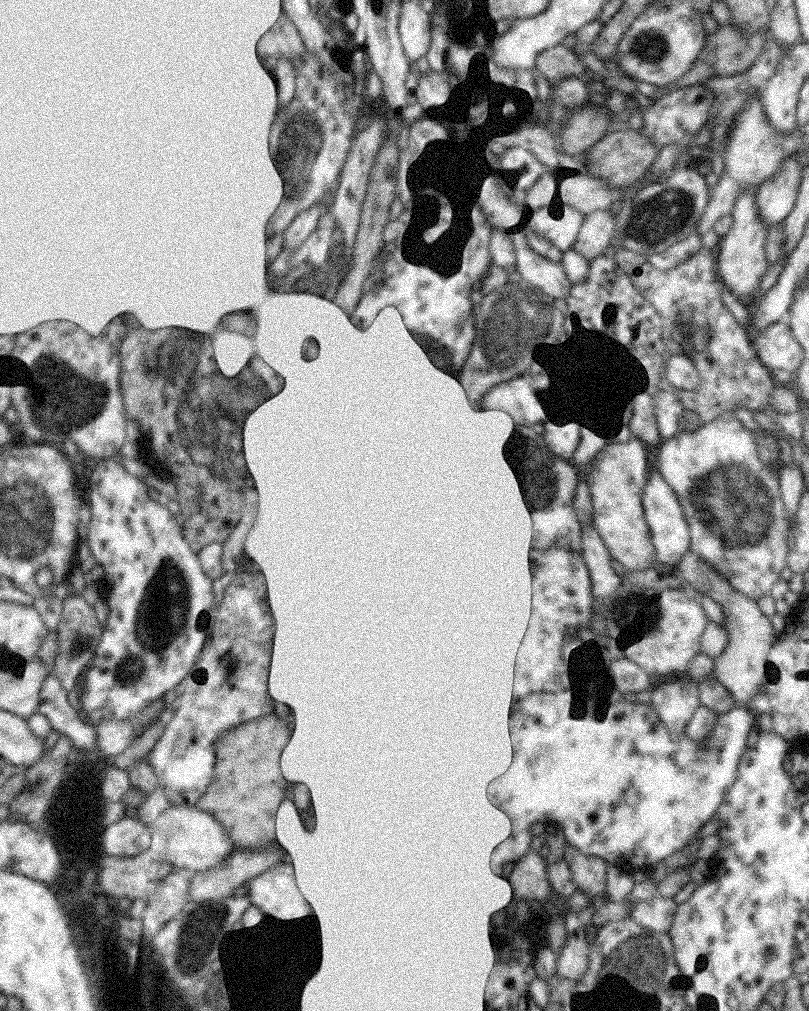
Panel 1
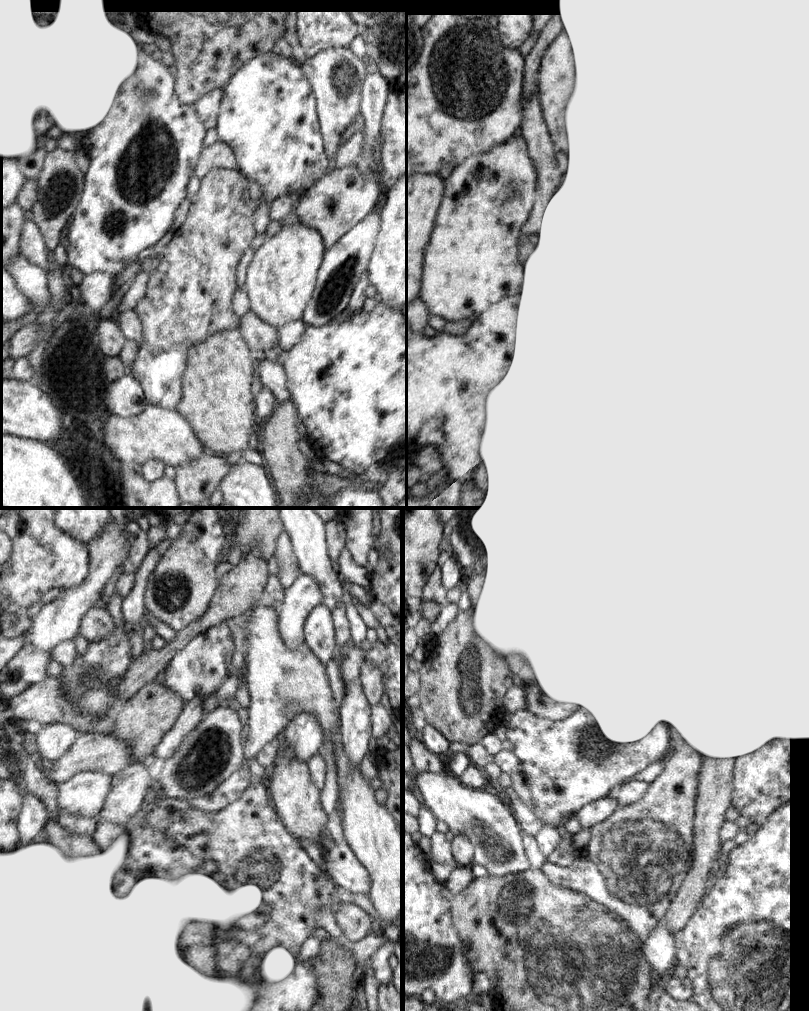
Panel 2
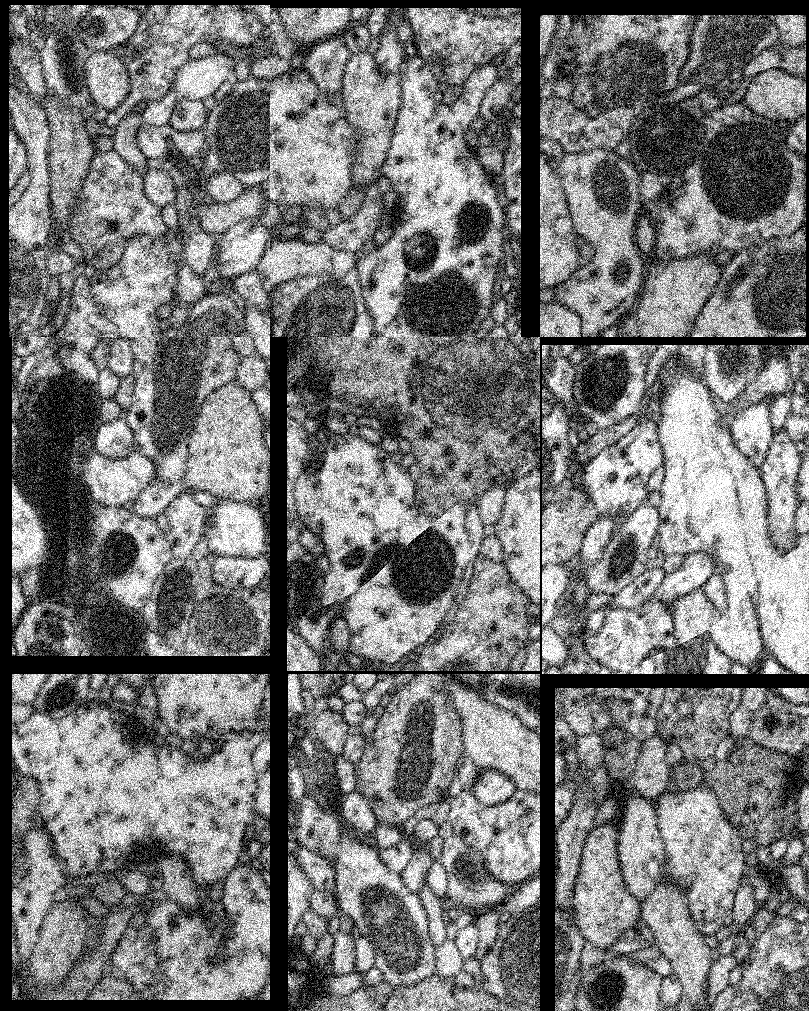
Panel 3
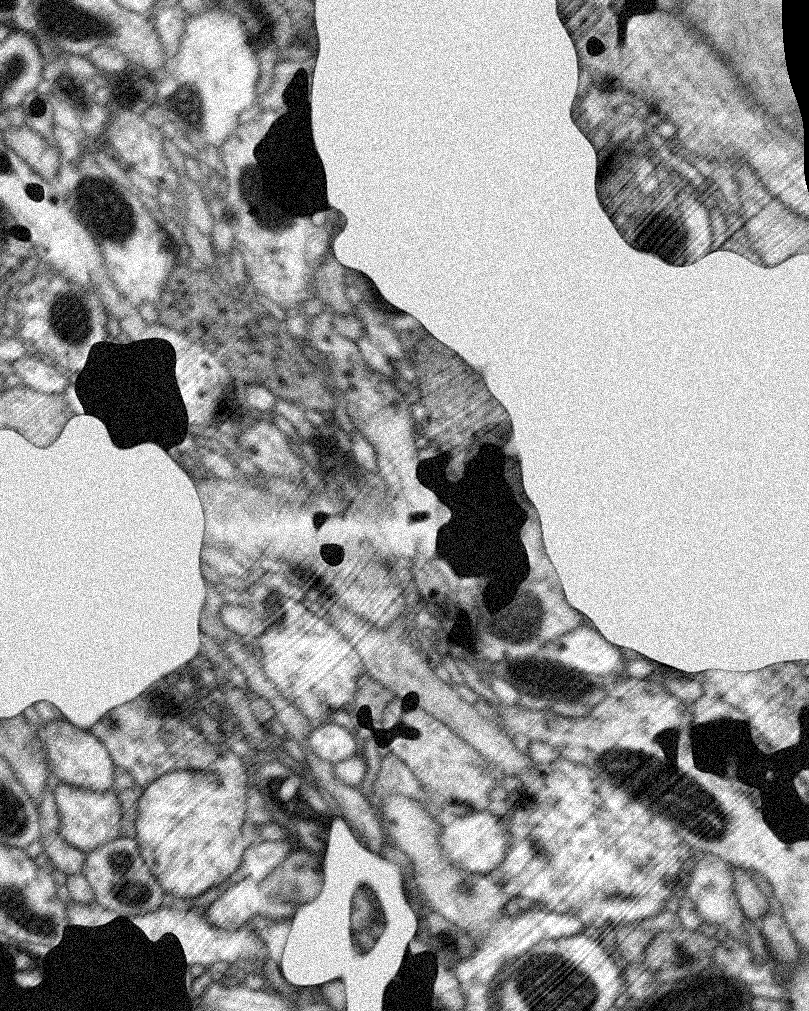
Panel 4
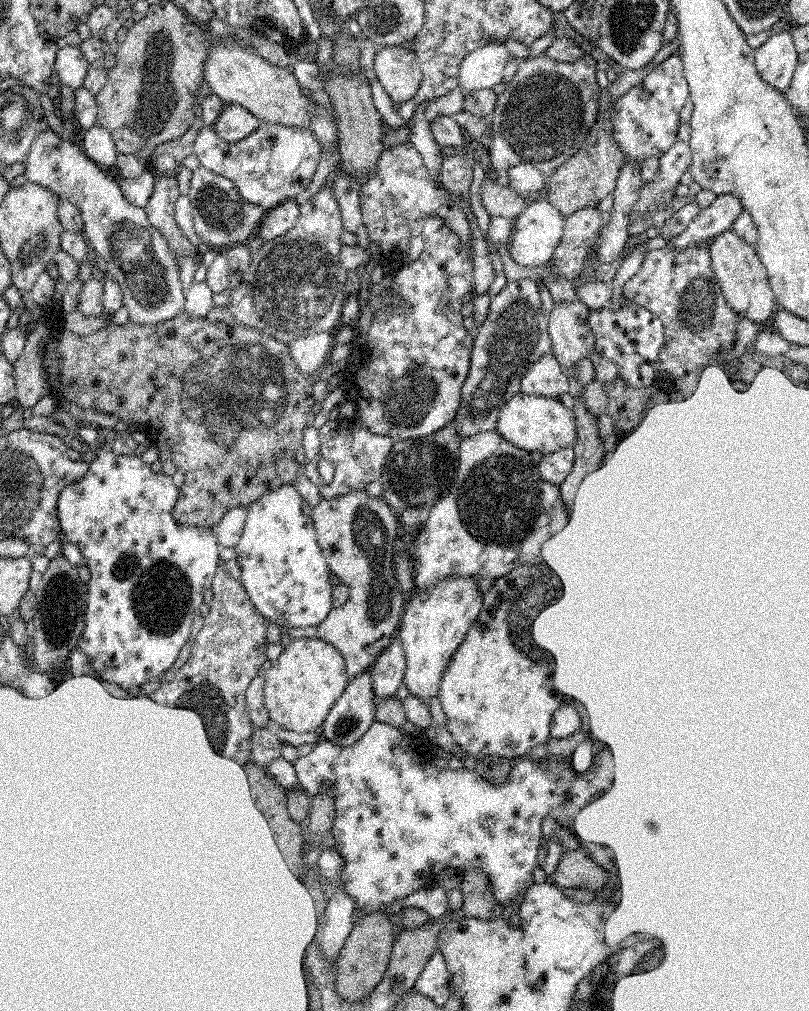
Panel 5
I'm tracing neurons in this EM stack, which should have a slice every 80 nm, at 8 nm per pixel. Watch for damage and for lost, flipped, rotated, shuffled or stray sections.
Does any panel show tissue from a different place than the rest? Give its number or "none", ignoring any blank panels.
4

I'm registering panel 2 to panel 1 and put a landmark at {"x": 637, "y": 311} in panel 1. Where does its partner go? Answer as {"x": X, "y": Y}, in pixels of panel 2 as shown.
{"x": 186, "y": 860}

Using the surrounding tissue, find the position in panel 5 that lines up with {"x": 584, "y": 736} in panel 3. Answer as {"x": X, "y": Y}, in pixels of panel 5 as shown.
{"x": 585, "y": 388}

